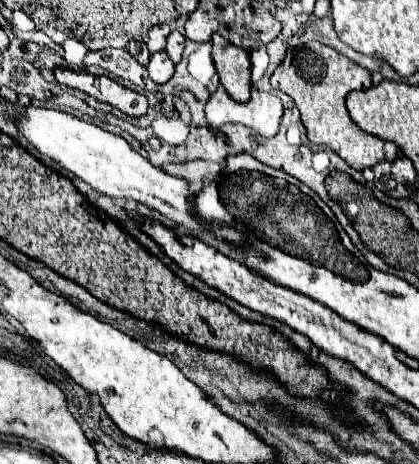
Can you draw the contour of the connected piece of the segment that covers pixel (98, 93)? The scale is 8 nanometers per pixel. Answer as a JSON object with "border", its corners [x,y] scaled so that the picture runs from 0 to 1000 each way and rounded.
{"border":[[[134,147],[129,164],[143,181],[196,194],[210,207],[239,220],[253,220],[305,250],[344,250],[353,237],[353,216],[344,203],[305,194],[277,181],[272,172],[263,172],[258,164],[224,164],[210,155],[177,155],[177,151],[148,151],[148,147]]]}

